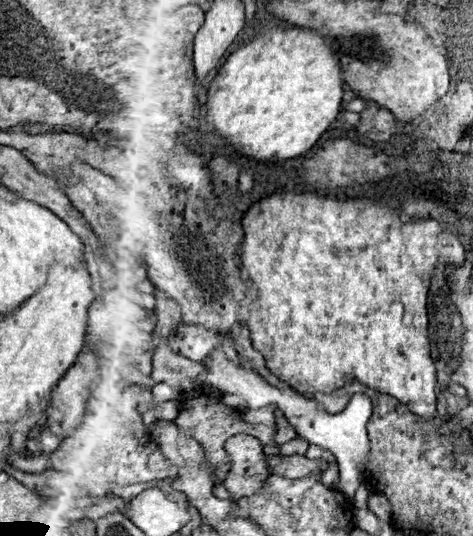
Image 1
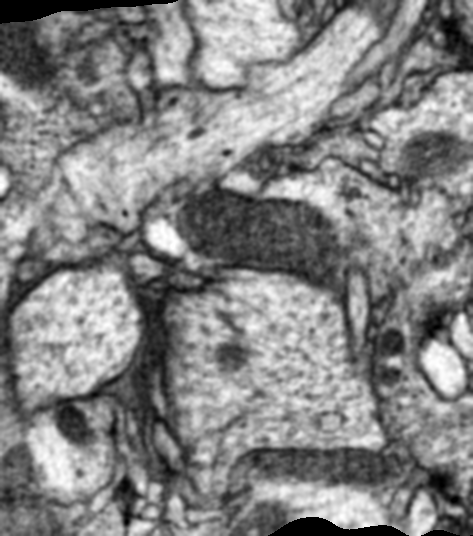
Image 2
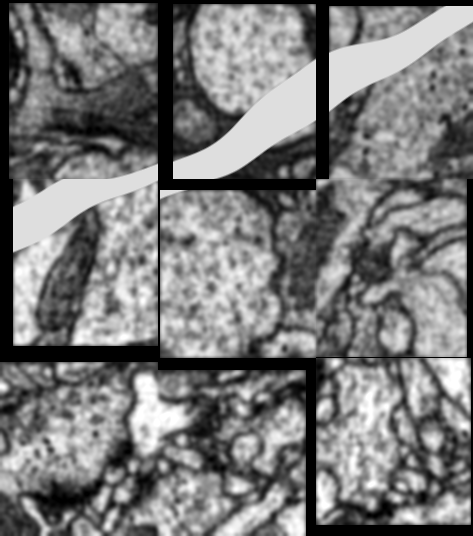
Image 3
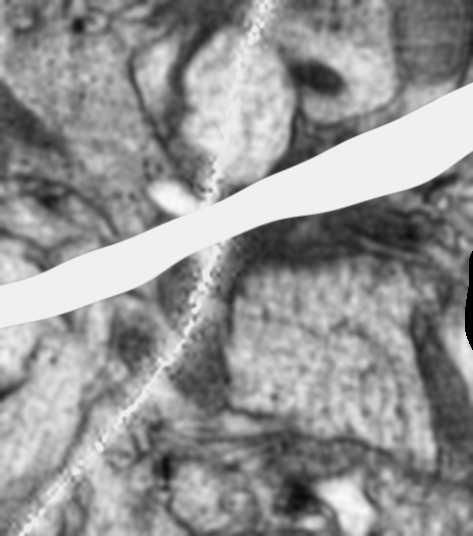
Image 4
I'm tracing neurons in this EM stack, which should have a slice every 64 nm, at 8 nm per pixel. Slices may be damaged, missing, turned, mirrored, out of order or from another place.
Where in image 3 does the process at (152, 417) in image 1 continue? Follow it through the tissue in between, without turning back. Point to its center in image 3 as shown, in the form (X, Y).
(326, 387)

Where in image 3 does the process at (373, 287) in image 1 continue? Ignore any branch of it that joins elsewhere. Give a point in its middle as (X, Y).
(181, 273)

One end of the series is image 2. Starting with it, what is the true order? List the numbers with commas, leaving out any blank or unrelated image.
2, 4, 3, 1

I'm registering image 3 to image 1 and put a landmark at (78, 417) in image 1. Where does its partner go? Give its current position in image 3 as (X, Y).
(408, 410)

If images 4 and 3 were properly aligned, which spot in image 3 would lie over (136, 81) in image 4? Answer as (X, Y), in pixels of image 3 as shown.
(353, 35)

